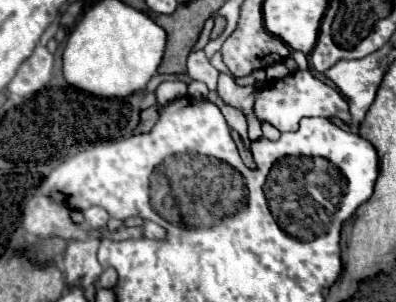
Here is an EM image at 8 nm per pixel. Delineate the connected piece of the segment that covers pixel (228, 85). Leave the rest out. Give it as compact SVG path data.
M219 75L219 85L217 85L217 93L221 95L221 99L243 111L245 119L247 119L247 125L249 125L249 139L259 139L263 133L261 133L261 125L253 113L253 105L255 105L255 89L253 87L241 87L235 83L235 79L231 75Z

